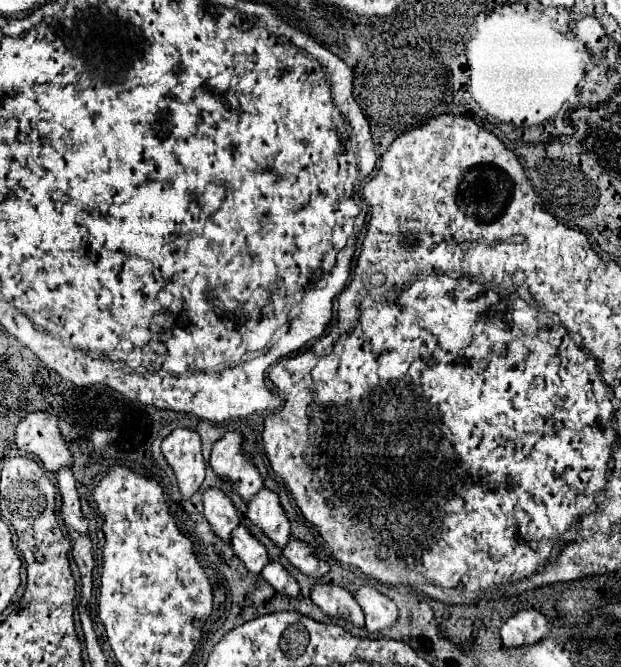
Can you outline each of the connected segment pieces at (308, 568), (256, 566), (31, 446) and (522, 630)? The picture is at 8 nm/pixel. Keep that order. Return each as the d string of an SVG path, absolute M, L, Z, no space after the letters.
M289 538L289 542L285 544L283 548L283 556L295 566L299 568L303 574L309 574L313 578L321 578L327 574L329 570L329 564L325 560L319 560L315 550L303 542L303 540L297 540L297 538Z
M239 524L235 532L231 534L231 544L235 554L245 562L247 570L253 574L259 574L263 566L269 562L267 548L249 532L245 524Z
M31 412L27 414L17 426L15 426L15 444L19 446L19 450L35 456L37 460L41 460L43 468L47 472L57 472L61 470L63 466L71 466L73 458L71 458L71 452L67 450L67 444L59 432L57 426L49 426L49 424L43 424L43 420L57 420L53 414L49 412Z
M535 609L521 610L503 624L503 644L511 648L531 646L549 632L551 624L541 612Z

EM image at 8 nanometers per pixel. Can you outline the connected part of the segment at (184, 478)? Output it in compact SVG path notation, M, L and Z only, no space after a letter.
M177 428L163 440L161 450L177 474L183 498L191 498L205 478L199 434L191 428Z

